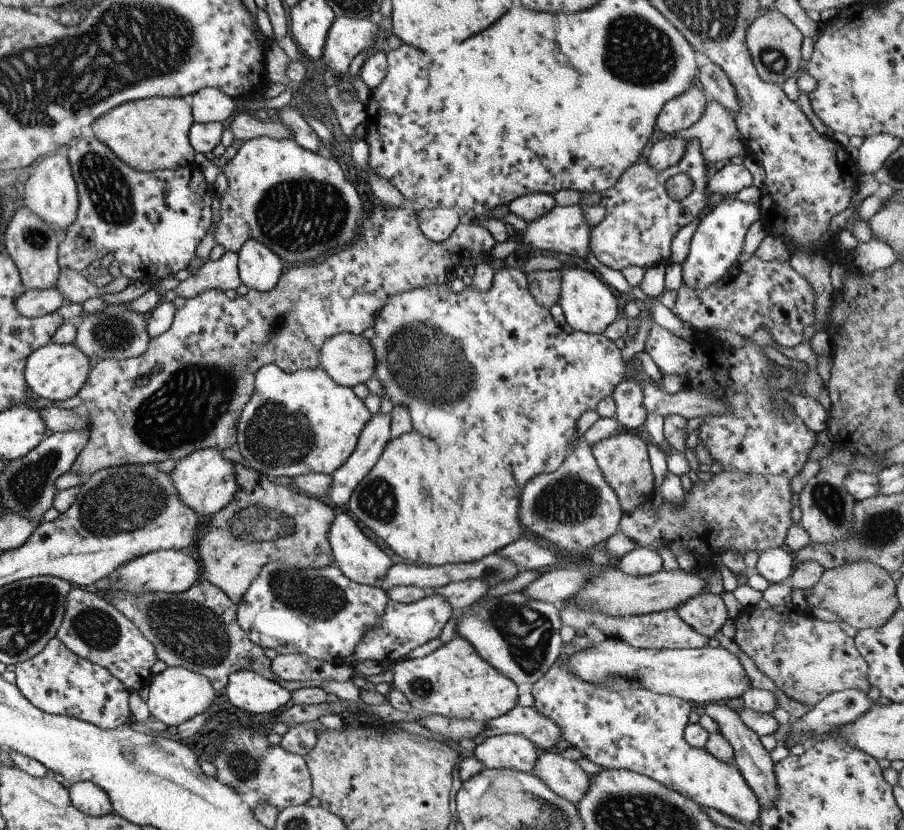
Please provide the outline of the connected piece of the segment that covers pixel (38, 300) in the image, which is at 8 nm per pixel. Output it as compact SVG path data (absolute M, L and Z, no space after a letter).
M51 287L45 290L25 290L17 299L14 305L24 317L38 317L56 311L63 304L64 296Z

